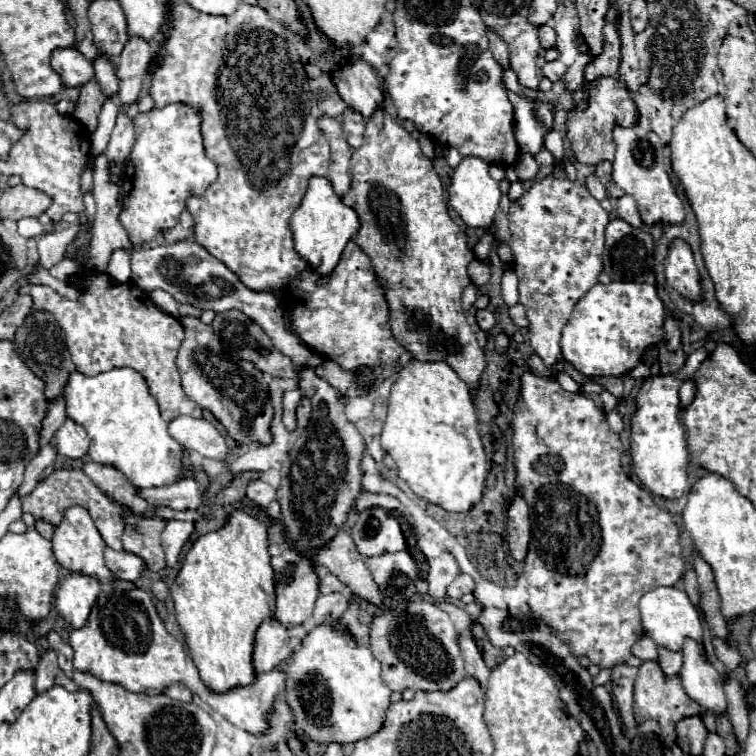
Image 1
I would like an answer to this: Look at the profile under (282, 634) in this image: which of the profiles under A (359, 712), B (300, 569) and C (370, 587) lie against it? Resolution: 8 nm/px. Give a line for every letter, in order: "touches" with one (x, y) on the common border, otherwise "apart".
A: touches (297, 649)
B: touches (287, 626)
C: apart

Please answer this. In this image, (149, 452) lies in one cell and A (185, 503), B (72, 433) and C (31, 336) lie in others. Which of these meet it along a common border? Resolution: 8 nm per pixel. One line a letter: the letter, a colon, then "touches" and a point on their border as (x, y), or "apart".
A: touches (165, 485)
B: touches (84, 429)
C: touches (66, 382)

